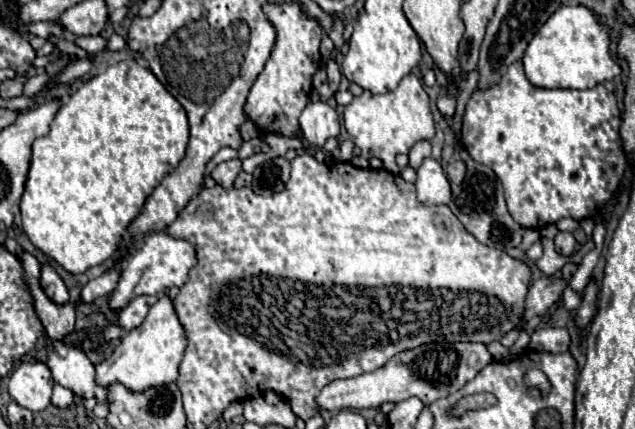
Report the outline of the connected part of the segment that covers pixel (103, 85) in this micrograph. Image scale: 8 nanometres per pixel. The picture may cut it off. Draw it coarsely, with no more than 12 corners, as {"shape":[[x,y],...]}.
{"shape":[[136,61],[32,145],[22,227],[68,273],[114,257],[188,147]]}

